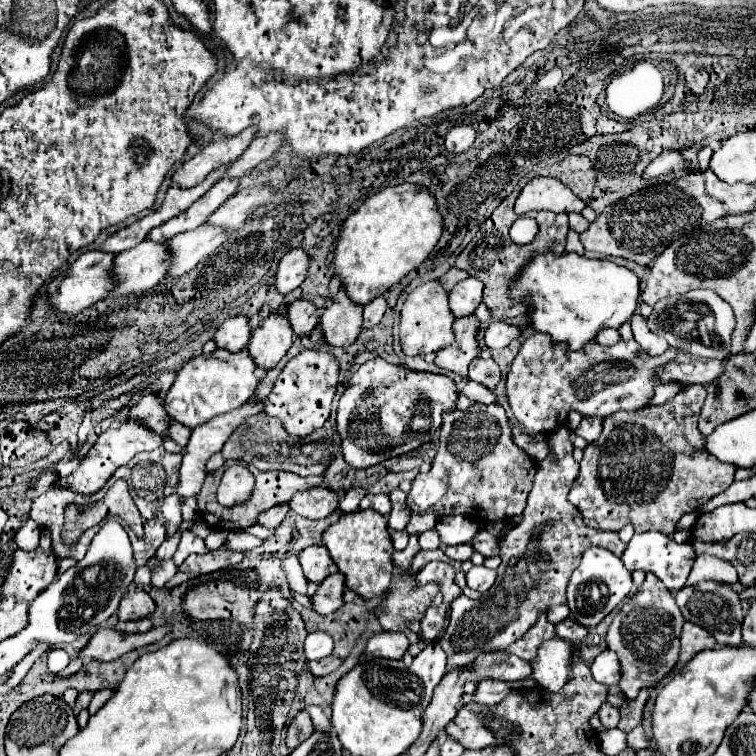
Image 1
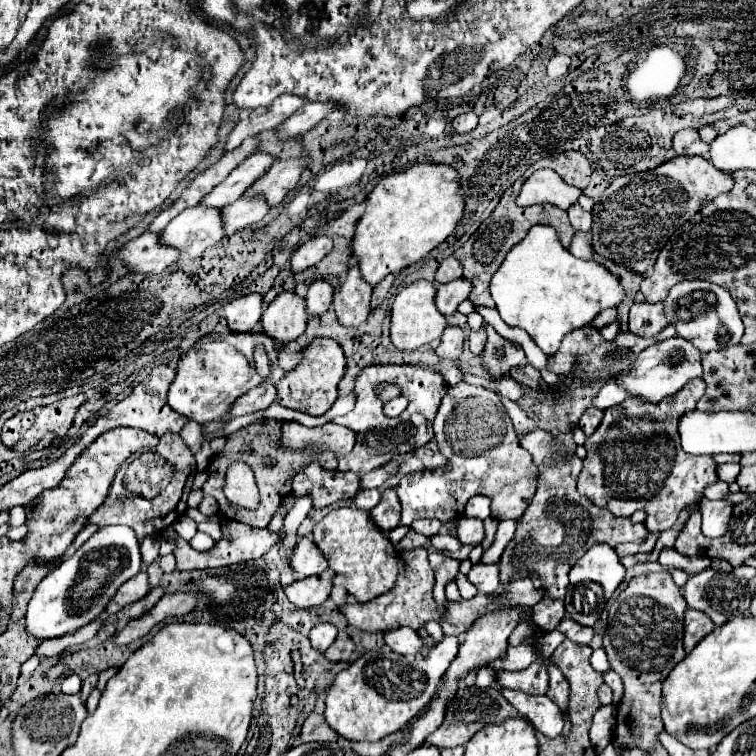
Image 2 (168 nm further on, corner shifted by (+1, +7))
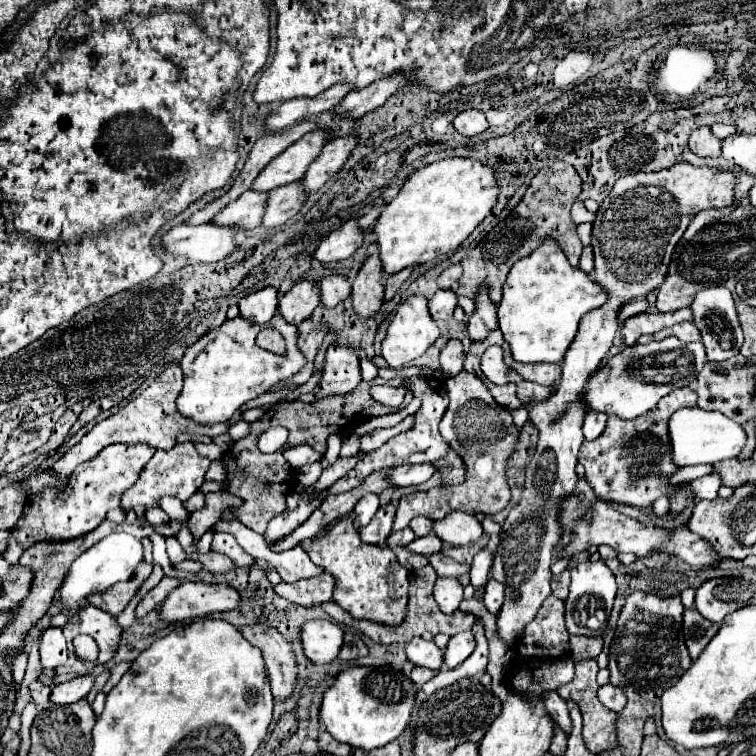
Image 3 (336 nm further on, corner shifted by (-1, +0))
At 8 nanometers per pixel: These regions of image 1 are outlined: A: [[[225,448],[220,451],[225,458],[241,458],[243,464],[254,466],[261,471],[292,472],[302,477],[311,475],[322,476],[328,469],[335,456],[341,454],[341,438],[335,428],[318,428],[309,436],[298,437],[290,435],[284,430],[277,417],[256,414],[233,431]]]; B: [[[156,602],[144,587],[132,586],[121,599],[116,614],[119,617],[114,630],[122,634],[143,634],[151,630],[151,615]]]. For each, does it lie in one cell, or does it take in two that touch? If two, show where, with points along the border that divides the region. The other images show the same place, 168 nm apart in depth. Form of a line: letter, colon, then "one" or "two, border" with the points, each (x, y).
A: one
B: two, border (149, 617), (127, 620), (125, 622), (123, 620), (119, 621)

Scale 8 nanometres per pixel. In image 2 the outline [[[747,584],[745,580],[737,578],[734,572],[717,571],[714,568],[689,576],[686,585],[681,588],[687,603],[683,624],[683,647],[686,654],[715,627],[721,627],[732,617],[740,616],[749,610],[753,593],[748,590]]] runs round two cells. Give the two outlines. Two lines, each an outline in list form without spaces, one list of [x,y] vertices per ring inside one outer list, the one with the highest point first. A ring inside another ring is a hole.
[[[711,568],[689,576],[688,582],[681,588],[681,591],[687,608],[706,613],[708,618],[716,624],[716,627],[721,627],[732,617],[740,616],[749,610],[753,593],[748,590],[747,584],[745,580],[737,578],[734,572],[717,571],[717,569]]]
[[[686,608],[683,624],[683,647],[688,654],[700,640],[712,632],[716,624],[708,618],[706,613],[697,611],[697,609]]]

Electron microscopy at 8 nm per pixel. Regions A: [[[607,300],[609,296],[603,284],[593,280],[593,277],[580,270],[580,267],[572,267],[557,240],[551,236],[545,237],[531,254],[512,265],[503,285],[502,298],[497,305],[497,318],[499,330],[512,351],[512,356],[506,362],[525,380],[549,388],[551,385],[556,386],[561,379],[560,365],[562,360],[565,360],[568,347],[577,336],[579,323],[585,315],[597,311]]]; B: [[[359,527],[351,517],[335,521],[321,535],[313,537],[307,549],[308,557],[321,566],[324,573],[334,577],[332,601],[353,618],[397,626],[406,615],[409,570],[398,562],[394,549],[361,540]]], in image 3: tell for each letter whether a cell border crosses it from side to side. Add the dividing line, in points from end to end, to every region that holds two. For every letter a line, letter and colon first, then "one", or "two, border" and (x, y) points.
A: two, border (512, 355), (518, 362), (548, 362), (559, 366)
B: one

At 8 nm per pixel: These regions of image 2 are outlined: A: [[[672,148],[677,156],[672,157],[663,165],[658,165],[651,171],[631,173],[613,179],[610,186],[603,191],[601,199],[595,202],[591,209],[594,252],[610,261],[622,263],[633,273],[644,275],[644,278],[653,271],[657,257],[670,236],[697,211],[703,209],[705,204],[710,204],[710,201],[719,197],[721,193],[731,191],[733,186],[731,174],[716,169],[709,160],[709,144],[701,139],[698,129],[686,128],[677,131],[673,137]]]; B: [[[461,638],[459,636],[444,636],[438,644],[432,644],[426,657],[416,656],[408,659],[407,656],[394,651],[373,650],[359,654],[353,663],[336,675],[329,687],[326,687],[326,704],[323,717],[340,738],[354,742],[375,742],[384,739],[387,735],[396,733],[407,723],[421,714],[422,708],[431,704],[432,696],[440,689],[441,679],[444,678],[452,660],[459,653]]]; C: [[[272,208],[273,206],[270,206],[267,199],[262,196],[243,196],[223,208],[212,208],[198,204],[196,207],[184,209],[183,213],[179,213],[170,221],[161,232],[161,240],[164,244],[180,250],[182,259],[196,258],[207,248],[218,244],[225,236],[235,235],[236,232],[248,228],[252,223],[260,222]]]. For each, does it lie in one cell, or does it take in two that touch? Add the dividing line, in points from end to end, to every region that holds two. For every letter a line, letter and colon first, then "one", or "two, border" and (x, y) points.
A: two, border (677, 156), (680, 154), (697, 154), (708, 160)
B: one
C: two, border (222, 208), (222, 223), (225, 235)

